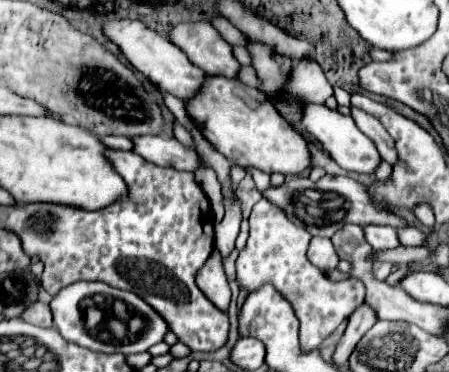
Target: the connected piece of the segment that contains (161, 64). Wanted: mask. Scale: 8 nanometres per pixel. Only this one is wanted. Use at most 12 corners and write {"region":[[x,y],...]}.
{"region":[[128,19],[104,33],[160,91],[190,101],[208,75],[172,41]]}

